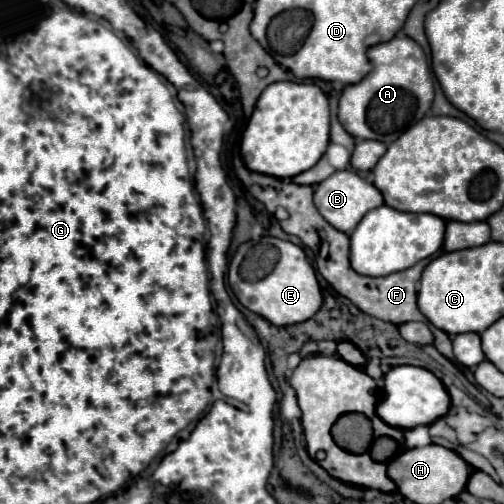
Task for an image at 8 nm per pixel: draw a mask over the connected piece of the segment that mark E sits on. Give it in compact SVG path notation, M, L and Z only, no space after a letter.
M263 237L261 243L253 245L249 251L251 253L243 257L231 259L227 273L229 287L243 307L265 317L277 327L307 321L319 311L323 303L321 289L315 277L315 269L307 261L307 255L301 247L277 237Z

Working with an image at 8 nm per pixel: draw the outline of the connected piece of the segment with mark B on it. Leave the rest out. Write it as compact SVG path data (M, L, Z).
M335 171L331 177L321 181L319 185L315 185L317 211L329 225L333 225L335 229L339 229L343 233L351 233L367 211L381 207L381 205L383 205L383 199L381 199L381 193L377 191L377 187L373 187L371 183L361 179L355 171Z

